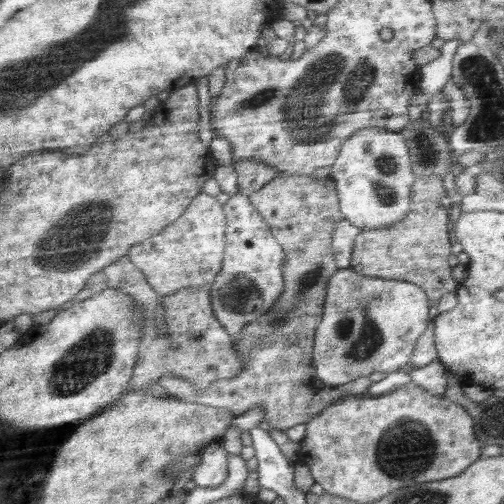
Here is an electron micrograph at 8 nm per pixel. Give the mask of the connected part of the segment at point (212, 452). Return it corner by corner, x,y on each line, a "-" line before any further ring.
214,442
202,454
202,462
193,475
194,482
207,489
215,489
230,477
230,453
225,442

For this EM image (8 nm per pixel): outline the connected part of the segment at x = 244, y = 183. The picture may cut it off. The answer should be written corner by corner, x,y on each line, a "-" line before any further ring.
242,159
236,164
236,168
240,179
240,193
245,195
260,191
280,174
276,167
256,159

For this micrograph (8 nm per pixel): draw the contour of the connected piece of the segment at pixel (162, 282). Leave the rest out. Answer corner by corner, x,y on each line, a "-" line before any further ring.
202,193
190,208
168,229
133,246
130,257
146,273
158,294
168,296
190,287
200,288
214,283
224,269
229,219
225,205
216,196

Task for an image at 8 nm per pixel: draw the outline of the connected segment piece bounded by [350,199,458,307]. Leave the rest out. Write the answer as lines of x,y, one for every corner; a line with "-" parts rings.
437,200
414,203
412,210
390,228
361,229
356,237
350,269
367,277
404,280
417,283
425,289
429,302
436,307
442,296
458,288
450,274
450,236
448,236
448,214
450,208
438,205

